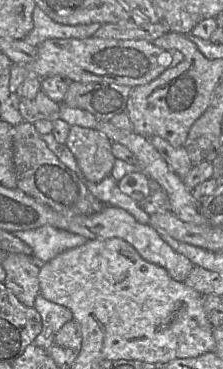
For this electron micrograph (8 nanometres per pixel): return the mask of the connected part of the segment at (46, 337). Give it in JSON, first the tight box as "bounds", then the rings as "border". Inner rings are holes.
{"bounds":[32,294,73,351],"border":[[[42,294],[36,297],[34,307],[41,316],[43,327],[32,344],[49,351],[55,344],[57,332],[73,319],[73,313],[65,306],[46,300]]]}

